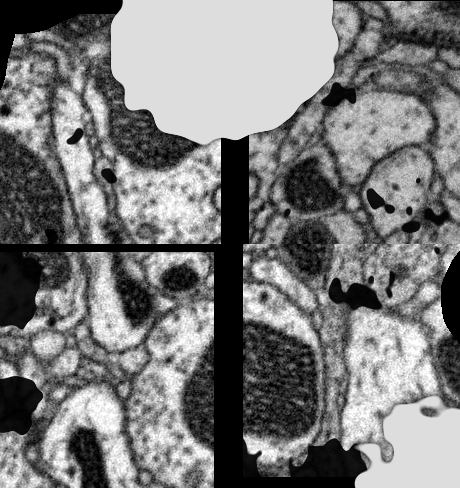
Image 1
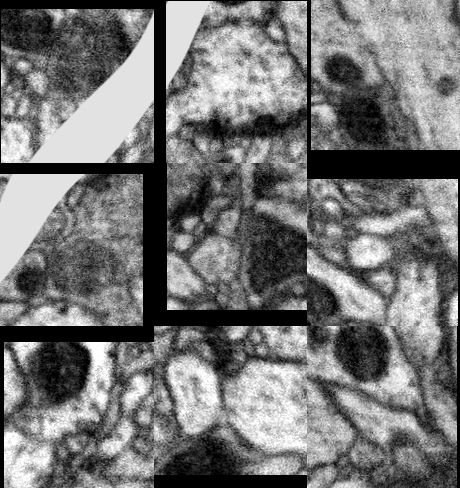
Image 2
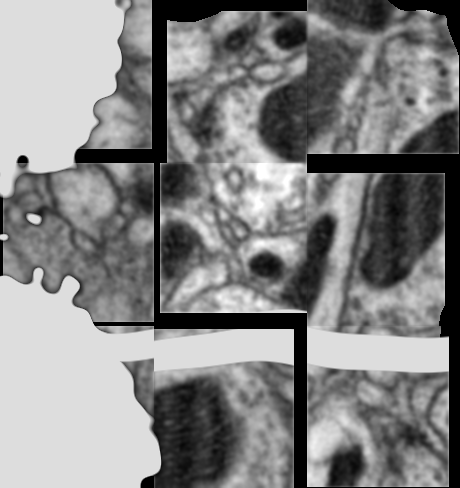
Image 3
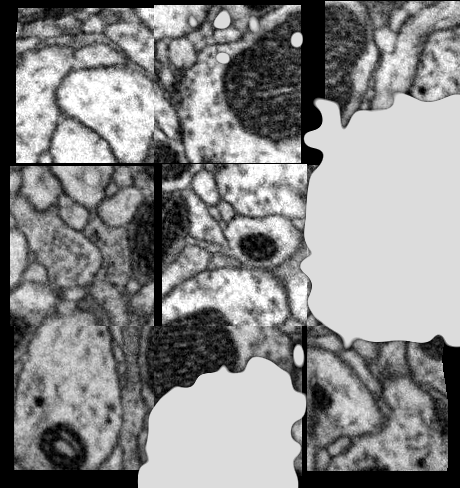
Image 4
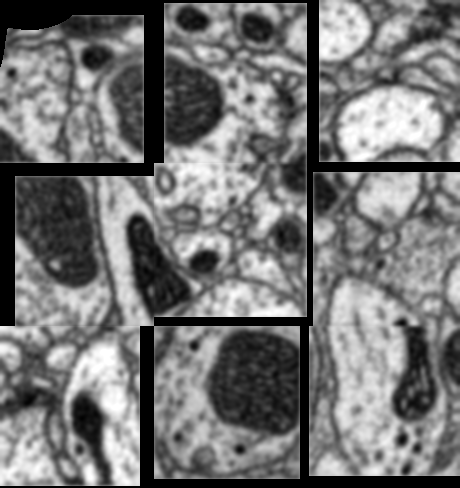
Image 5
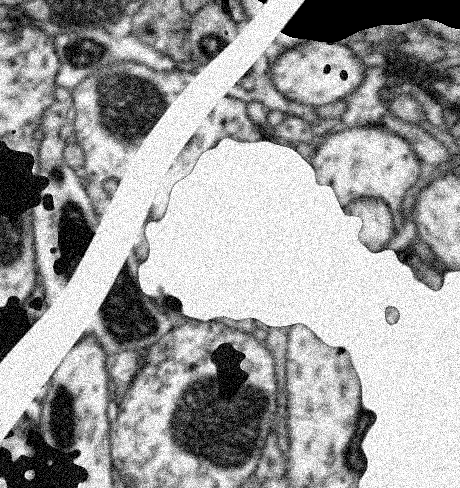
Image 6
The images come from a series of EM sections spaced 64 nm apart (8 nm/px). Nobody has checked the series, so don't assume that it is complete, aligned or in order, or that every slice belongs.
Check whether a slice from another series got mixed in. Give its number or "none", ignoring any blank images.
2

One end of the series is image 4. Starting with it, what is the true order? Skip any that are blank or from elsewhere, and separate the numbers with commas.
4, 1, 3, 5, 6

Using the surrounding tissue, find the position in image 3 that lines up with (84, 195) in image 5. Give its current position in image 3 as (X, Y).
(375, 191)

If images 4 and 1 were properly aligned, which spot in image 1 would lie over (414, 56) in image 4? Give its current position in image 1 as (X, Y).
(42, 89)

